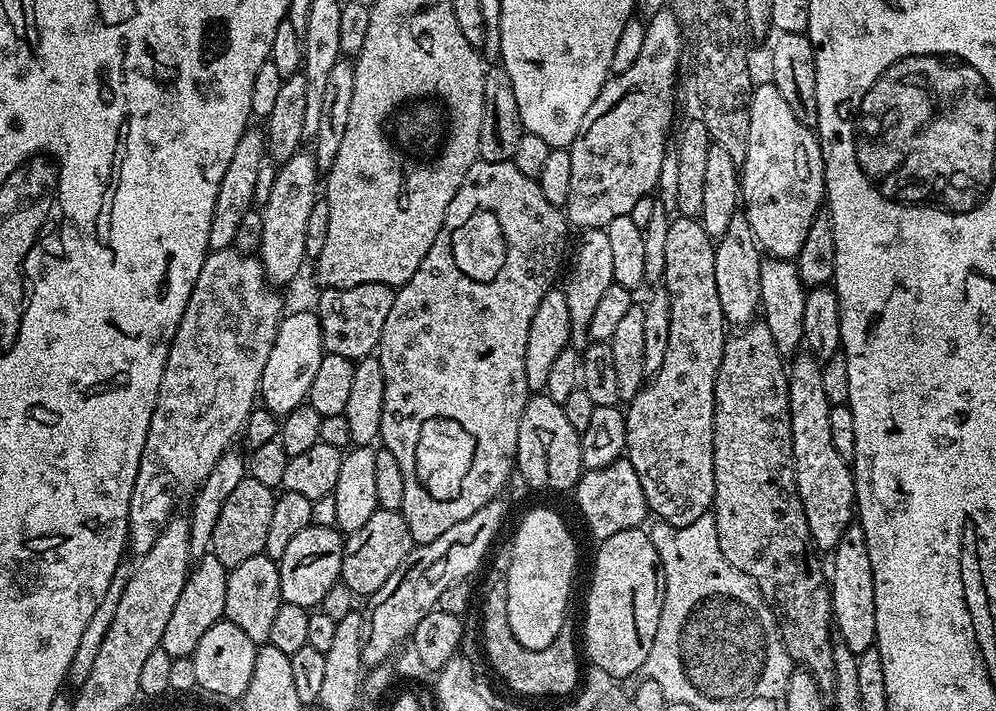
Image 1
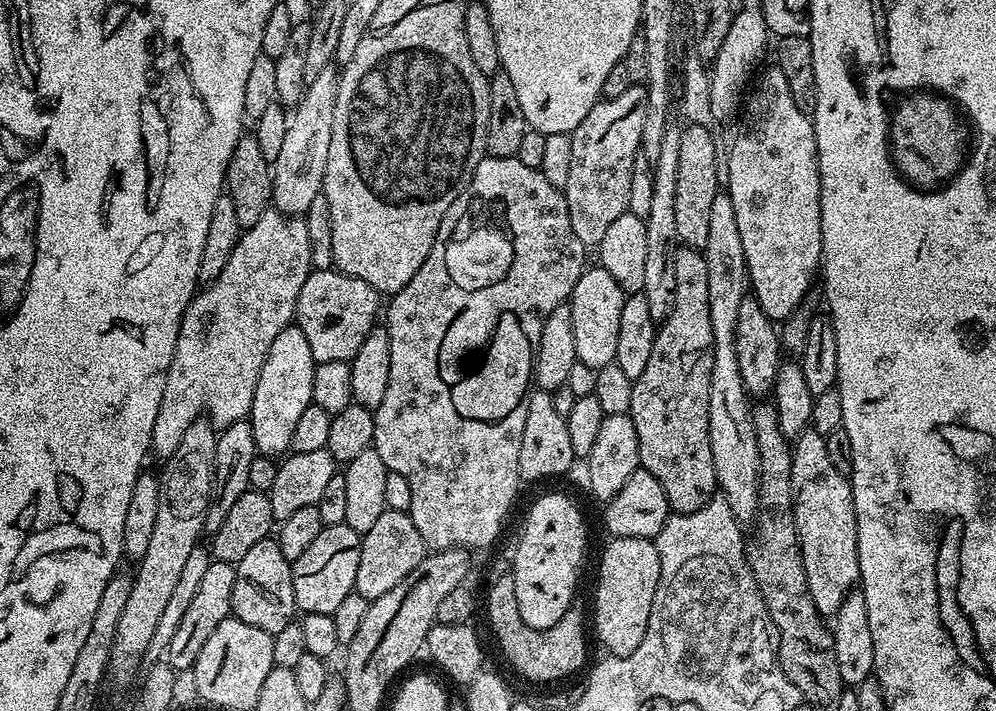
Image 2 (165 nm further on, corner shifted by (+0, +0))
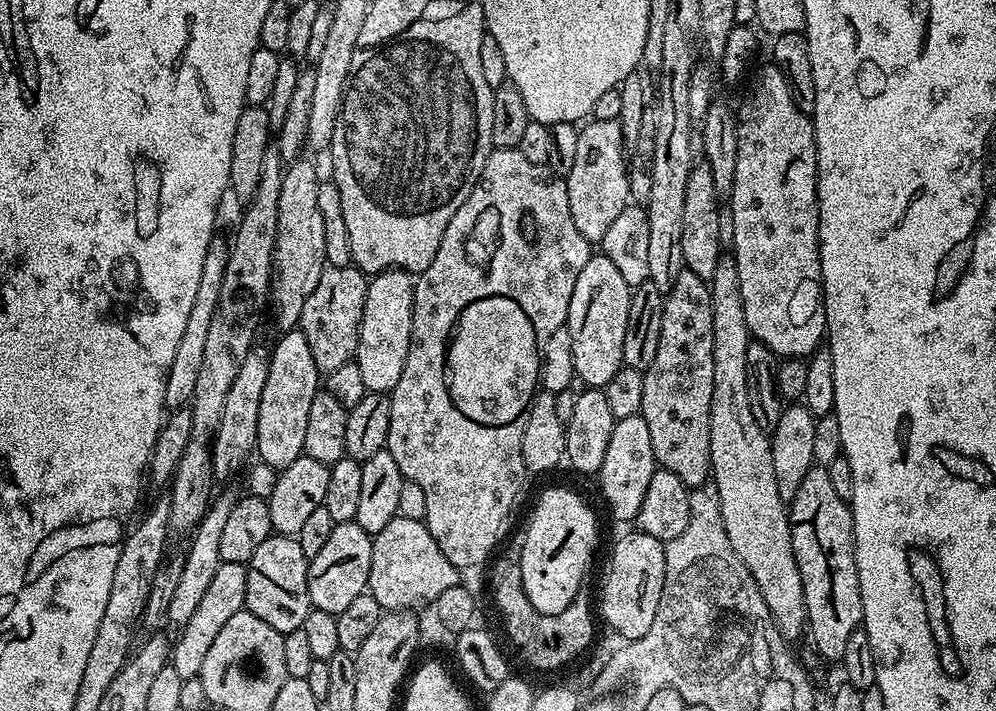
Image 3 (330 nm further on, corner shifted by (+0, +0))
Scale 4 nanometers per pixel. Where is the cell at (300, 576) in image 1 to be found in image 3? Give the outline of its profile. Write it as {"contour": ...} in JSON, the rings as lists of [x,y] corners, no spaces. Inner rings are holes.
{"contour":[[[355,522],[336,524],[322,550],[308,561],[308,593],[312,608],[333,614],[346,610],[346,606],[350,606],[350,602],[367,589],[371,553],[372,537],[362,530],[362,526]]]}

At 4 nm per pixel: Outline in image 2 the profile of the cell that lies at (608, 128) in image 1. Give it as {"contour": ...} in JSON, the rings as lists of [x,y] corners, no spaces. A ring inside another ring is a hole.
{"contour":[[[633,86],[613,100],[597,100],[590,114],[570,133],[574,158],[570,158],[570,179],[562,191],[568,203],[570,226],[574,226],[578,242],[585,246],[599,246],[614,218],[628,211],[630,174],[641,151],[645,107],[643,87]]]}

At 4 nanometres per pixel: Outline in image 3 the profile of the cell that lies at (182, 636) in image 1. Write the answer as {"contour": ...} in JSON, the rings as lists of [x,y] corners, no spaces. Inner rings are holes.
{"contour":[[[221,562],[204,597],[200,599],[197,608],[194,609],[194,614],[190,614],[190,619],[179,625],[180,637],[171,645],[170,662],[174,666],[174,671],[184,680],[199,676],[202,662],[206,662],[206,653],[210,651],[214,638],[218,638],[222,626],[226,626],[226,622],[230,622],[230,618],[234,618],[234,614],[245,611],[247,573],[247,564]]]}

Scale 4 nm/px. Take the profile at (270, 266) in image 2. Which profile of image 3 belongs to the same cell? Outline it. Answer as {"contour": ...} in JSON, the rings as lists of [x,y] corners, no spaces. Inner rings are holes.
{"contour":[[[297,158],[283,169],[284,177],[282,178],[282,194],[278,194],[278,224],[276,230],[276,249],[272,263],[278,269],[275,273],[274,279],[270,284],[270,308],[276,311],[276,324],[280,330],[292,330],[300,323],[300,315],[302,314],[302,306],[306,302],[306,298],[310,294],[310,290],[314,290],[314,286],[318,286],[318,278],[322,278],[326,261],[324,258],[324,251],[326,250],[326,230],[322,230],[322,214],[318,210],[318,177],[316,177],[316,168],[310,161],[304,160],[305,158]]]}

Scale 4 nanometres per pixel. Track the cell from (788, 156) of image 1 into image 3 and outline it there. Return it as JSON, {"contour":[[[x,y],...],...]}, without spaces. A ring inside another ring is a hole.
{"contour":[[[765,62],[760,69],[758,68],[751,73],[750,79],[747,81],[747,84],[749,83],[748,93],[745,94],[740,108],[738,104],[738,123],[736,125],[738,162],[734,162],[734,186],[730,193],[733,248],[731,251],[734,253],[738,270],[738,282],[742,286],[742,306],[746,306],[746,326],[749,333],[768,347],[777,358],[808,358],[821,347],[826,336],[824,285],[820,283],[820,208],[816,205],[816,129],[812,127],[809,113],[798,110],[798,106],[790,94],[790,86],[786,86],[786,78],[782,78],[782,70],[778,70],[776,65],[771,62]]]}

